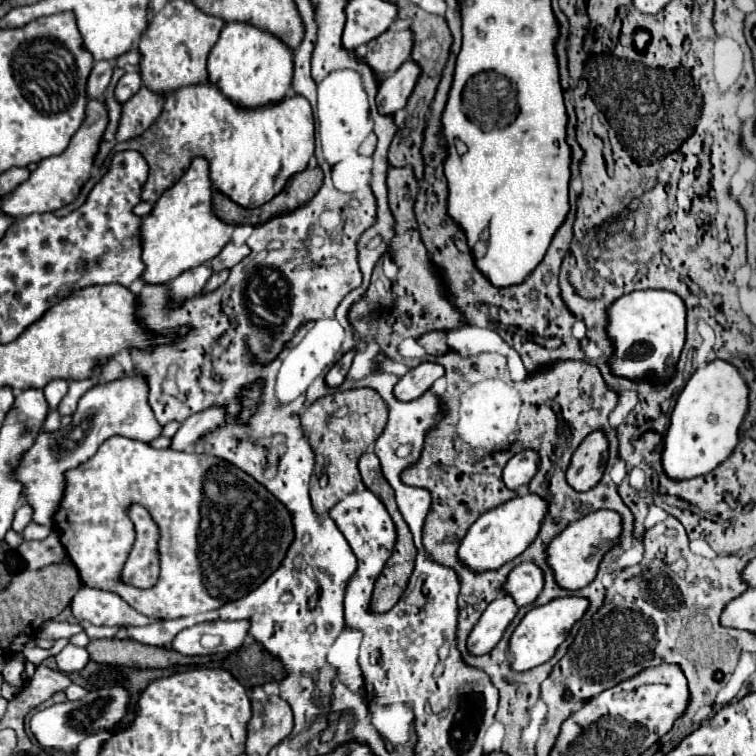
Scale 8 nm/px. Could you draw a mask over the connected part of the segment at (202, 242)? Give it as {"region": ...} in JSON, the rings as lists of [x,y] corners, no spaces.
{"region":[[[205,157],[193,159],[189,171],[155,203],[153,211],[143,217],[141,237],[143,237],[143,281],[147,283],[167,283],[175,279],[181,271],[193,269],[219,255],[219,251],[231,241],[233,223],[225,223],[213,213],[213,185],[209,177],[209,161]]]}

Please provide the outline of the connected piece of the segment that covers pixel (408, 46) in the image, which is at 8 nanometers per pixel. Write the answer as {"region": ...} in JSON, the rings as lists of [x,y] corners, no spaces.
{"region":[[[389,29],[379,37],[375,37],[373,41],[369,41],[369,51],[363,57],[363,61],[369,63],[377,75],[389,77],[411,57],[411,51],[413,51],[413,31]]]}

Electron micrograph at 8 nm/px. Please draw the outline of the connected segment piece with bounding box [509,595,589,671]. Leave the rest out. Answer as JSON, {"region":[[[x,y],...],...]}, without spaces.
{"region":[[[575,595],[559,597],[541,607],[533,607],[521,619],[521,623],[517,625],[517,629],[511,635],[511,641],[509,641],[509,649],[513,653],[511,667],[515,671],[527,671],[527,669],[533,669],[533,667],[549,661],[555,655],[557,647],[567,639],[571,627],[585,615],[587,609],[589,609],[589,599],[575,597]]]}

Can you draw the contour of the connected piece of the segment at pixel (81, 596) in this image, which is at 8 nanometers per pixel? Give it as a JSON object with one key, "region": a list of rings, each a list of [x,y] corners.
{"region":[[[83,585],[73,597],[73,615],[79,623],[89,621],[93,625],[119,625],[119,627],[139,627],[153,619],[135,611],[127,601],[123,601],[113,591],[103,591]]]}

